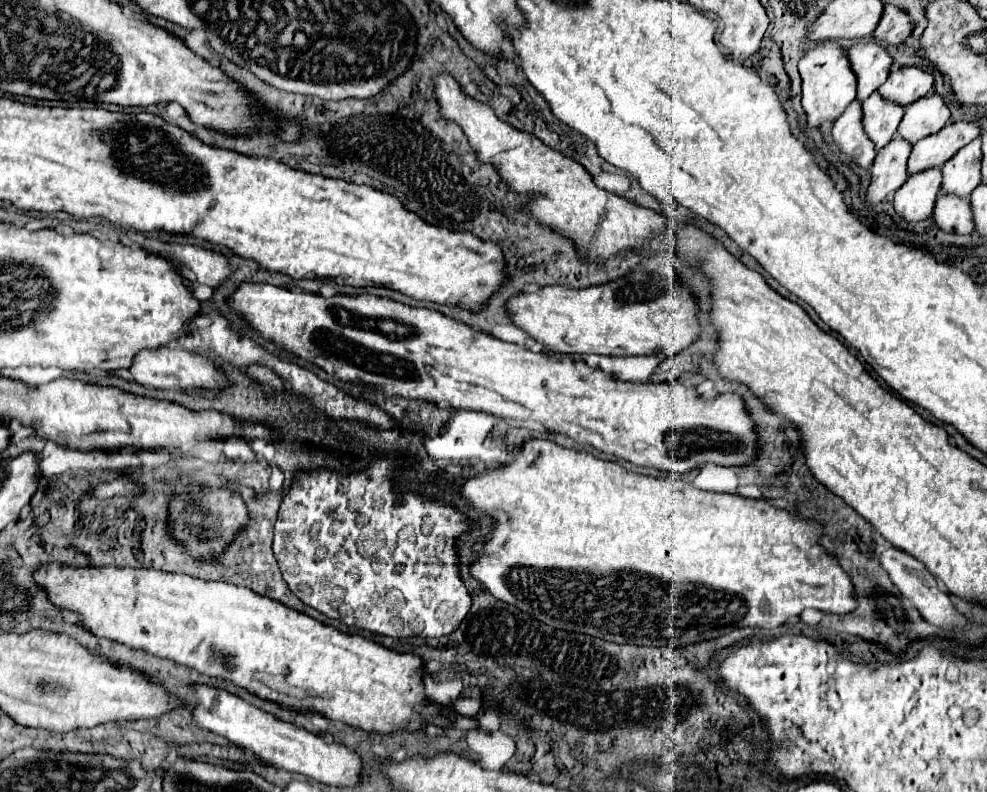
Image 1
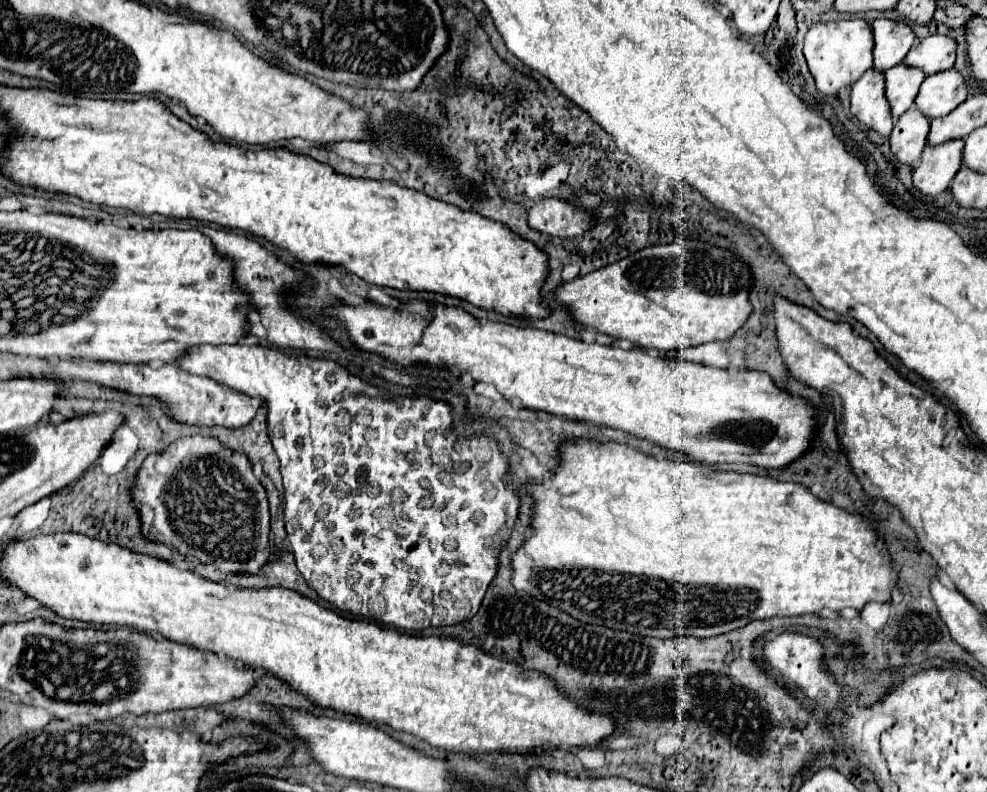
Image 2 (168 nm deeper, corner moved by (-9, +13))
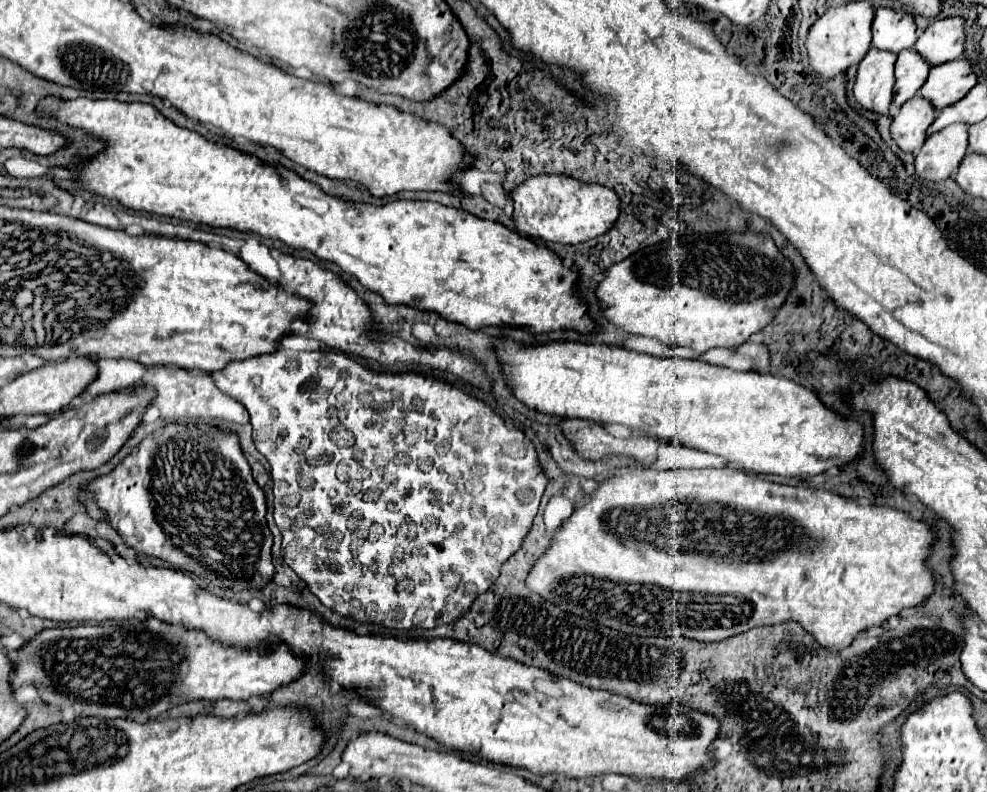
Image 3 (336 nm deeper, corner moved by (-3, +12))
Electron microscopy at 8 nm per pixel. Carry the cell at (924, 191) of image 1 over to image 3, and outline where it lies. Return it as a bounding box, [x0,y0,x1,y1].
[915,124,967,182]

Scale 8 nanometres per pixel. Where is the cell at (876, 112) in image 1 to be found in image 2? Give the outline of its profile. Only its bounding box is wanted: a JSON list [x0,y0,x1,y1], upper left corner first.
[887,63,925,119]

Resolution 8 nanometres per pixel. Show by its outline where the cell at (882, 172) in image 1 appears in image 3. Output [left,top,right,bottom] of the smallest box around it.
[891,94,935,154]

